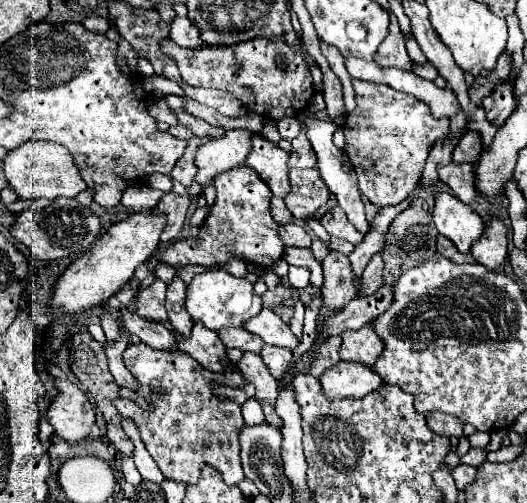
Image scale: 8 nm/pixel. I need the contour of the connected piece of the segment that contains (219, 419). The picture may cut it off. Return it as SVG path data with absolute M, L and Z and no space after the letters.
M143 342L129 344L123 360L127 370L139 380L139 394L153 404L153 410L141 410L127 398L117 398L115 406L121 416L135 420L141 440L163 476L195 484L195 472L199 472L203 464L209 464L223 474L225 484L239 484L245 478L239 460L239 428L245 424L241 406L213 392L213 384L225 384L229 388L243 388L247 384L237 364L229 364L223 374L217 374L205 370L185 352L155 350Z

